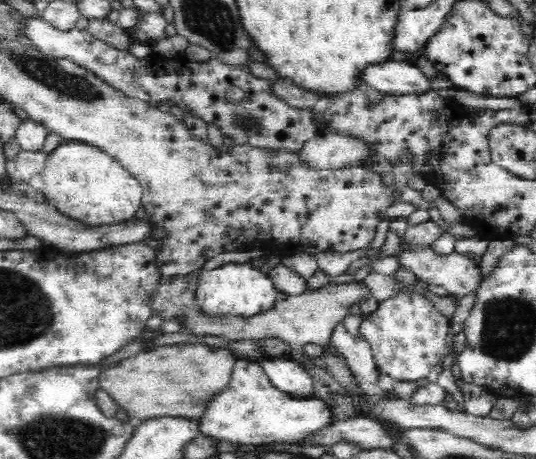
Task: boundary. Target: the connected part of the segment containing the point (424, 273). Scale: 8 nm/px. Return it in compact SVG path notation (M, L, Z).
M429 246L416 247L414 250L413 248L407 250L399 262L413 270L421 281L435 285L435 287L443 287L447 294L451 294L459 300L472 293L477 293L483 283L479 264L475 263L474 259L467 258L466 255L455 251L449 255L437 255Z

